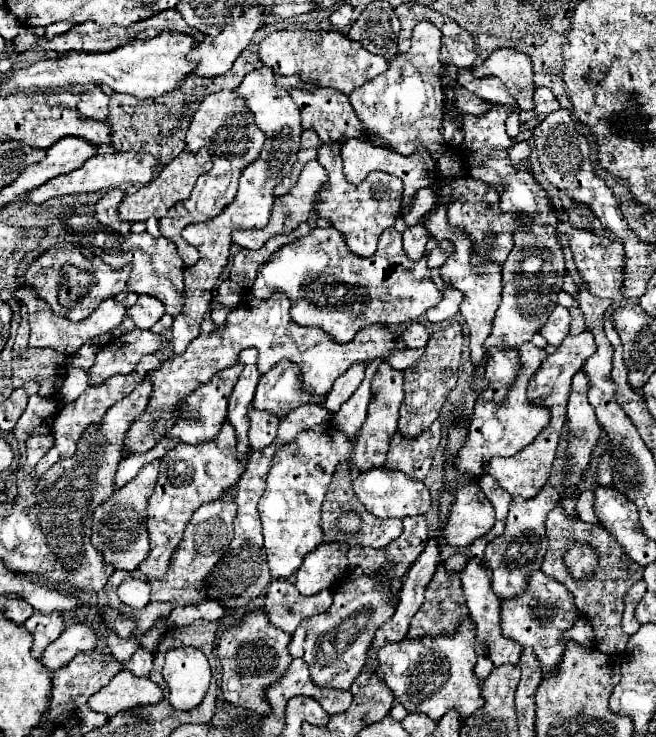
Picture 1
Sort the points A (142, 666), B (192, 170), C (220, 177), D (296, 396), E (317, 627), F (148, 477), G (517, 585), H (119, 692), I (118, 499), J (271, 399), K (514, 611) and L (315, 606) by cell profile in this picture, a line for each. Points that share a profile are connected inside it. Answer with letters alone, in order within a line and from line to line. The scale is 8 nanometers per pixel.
A
B
C
D J
E
F I
G
H
K
L

